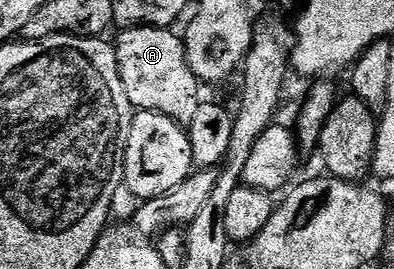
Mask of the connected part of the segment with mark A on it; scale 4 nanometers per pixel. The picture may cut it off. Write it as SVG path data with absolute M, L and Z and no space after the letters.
M124 28L113 40L113 47L121 82L125 86L125 94L129 94L132 109L160 112L187 126L201 103L201 81L187 61L184 37L173 33L171 28Z

